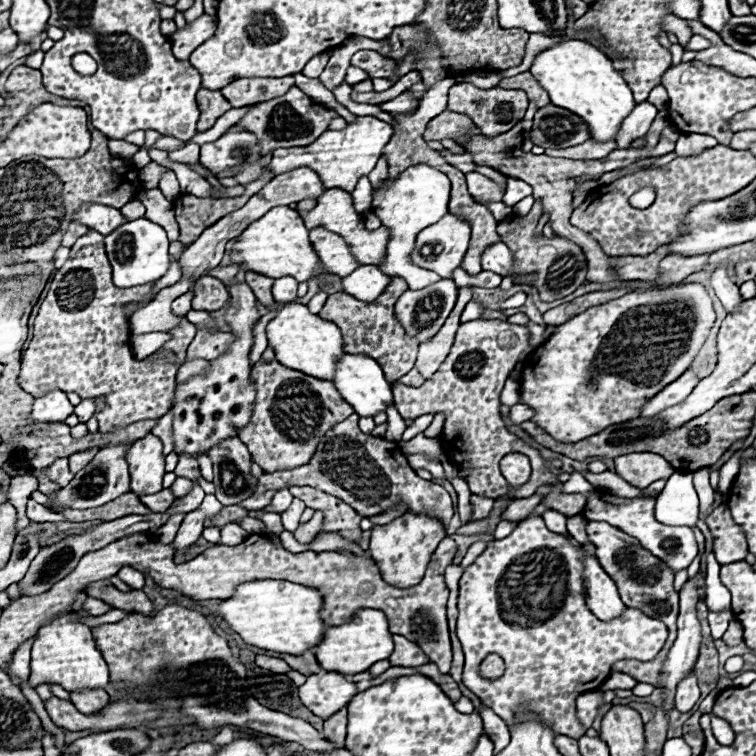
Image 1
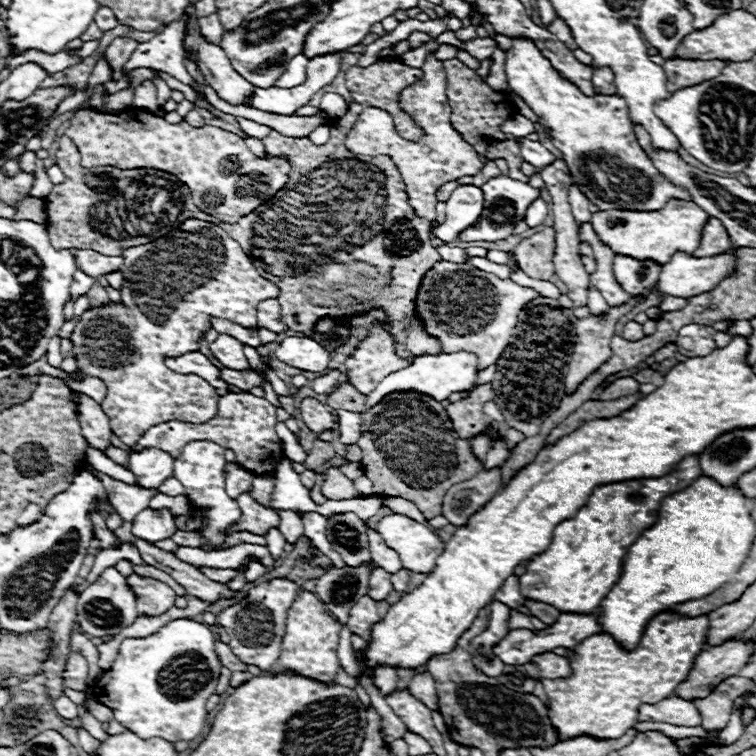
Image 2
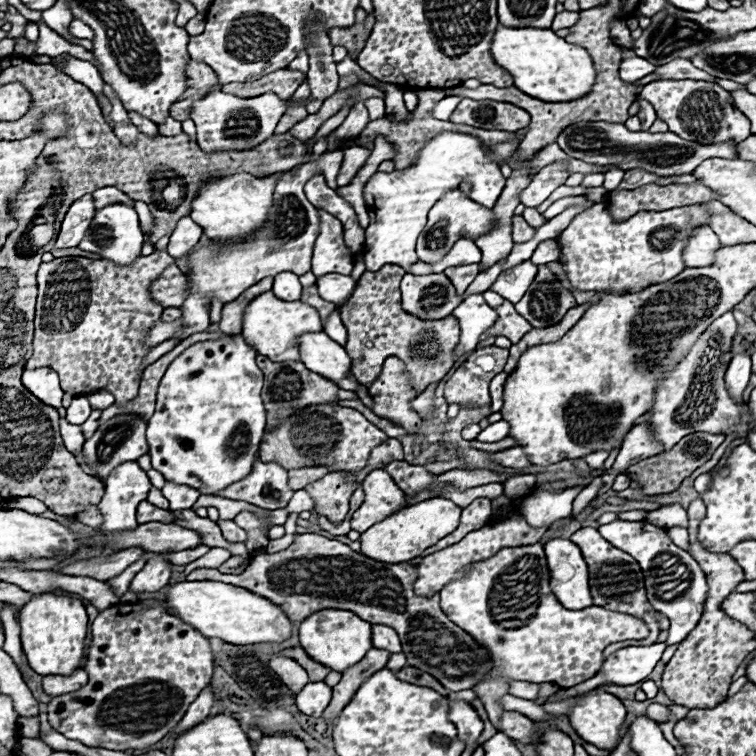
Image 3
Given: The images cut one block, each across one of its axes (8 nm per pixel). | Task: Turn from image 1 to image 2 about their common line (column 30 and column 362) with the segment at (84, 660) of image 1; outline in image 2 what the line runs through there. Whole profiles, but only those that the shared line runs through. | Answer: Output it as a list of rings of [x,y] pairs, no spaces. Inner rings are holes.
[[[360,674],[360,682],[366,688],[367,693],[371,699],[371,705],[374,707],[378,714],[381,716],[381,735],[384,740],[389,743],[393,739],[402,738],[407,732],[406,725],[398,717],[392,708],[387,704],[384,697],[378,693],[377,688],[372,684],[368,674]]]

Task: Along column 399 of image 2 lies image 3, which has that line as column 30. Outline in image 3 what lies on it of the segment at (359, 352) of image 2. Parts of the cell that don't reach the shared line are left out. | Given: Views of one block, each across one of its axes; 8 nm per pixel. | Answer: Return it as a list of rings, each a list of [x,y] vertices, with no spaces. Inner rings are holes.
[[[156,250],[154,254],[150,256],[142,256],[138,258],[138,264],[134,266],[114,266],[112,262],[106,262],[106,260],[90,260],[90,258],[80,258],[80,256],[64,256],[64,258],[54,258],[52,262],[44,262],[38,270],[38,302],[36,302],[36,318],[34,318],[34,342],[32,342],[32,356],[26,360],[26,366],[24,370],[34,370],[34,368],[52,368],[58,372],[60,376],[60,382],[62,382],[62,390],[66,394],[72,394],[72,396],[80,396],[80,394],[92,394],[92,392],[110,392],[114,394],[118,406],[124,406],[126,402],[134,400],[138,396],[138,388],[140,388],[140,366],[142,366],[142,360],[146,358],[146,354],[150,352],[150,348],[146,346],[146,334],[148,330],[154,326],[154,324],[160,324],[162,322],[162,306],[158,306],[152,296],[150,296],[150,286],[152,282],[168,268],[176,264],[176,260],[164,252],[164,250]]]

